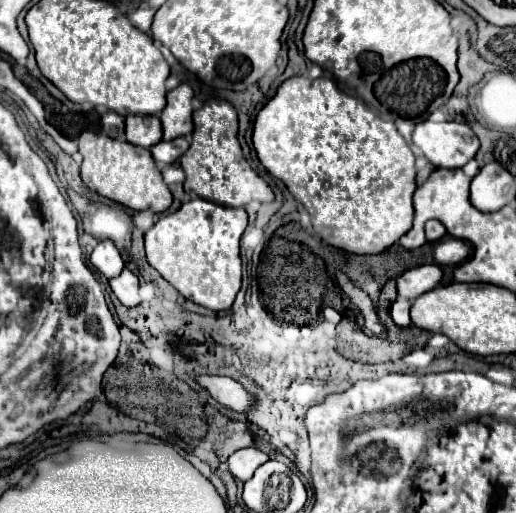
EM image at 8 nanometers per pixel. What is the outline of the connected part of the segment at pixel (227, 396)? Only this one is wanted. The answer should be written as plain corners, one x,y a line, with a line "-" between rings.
204,375
204,377
198,377
198,383
208,389
208,393
222,405
230,407
232,411
248,411
250,405
254,403
254,397
250,397
250,393
246,393
246,389
230,379
230,377
218,377
218,375

